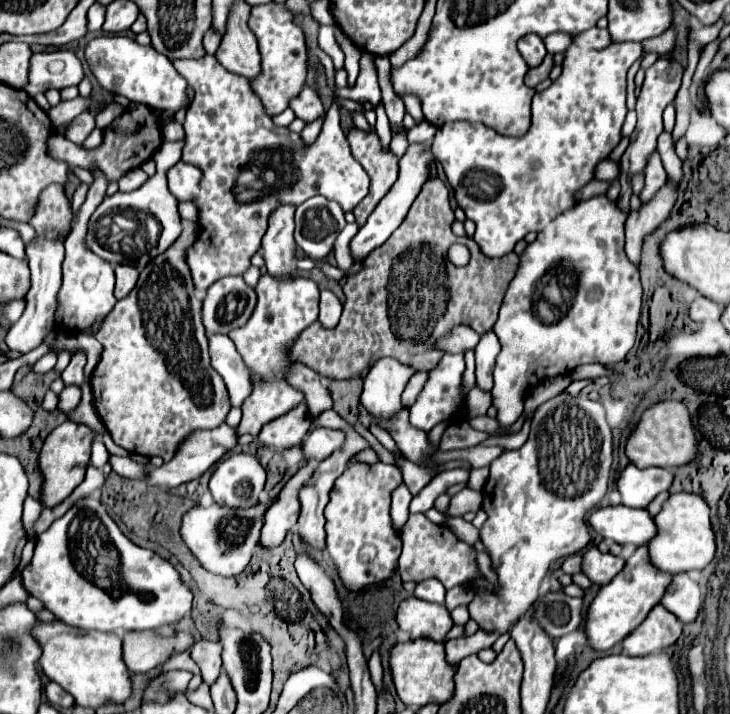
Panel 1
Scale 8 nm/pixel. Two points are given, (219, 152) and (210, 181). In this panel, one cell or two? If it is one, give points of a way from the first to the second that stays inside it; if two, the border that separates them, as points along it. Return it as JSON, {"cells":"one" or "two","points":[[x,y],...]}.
{"cells":"one","points":[[215,168]]}

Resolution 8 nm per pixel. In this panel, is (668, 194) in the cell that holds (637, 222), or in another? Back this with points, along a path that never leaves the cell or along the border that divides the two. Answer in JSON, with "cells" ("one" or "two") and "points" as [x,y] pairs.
{"cells":"one","points":[[651,210]]}

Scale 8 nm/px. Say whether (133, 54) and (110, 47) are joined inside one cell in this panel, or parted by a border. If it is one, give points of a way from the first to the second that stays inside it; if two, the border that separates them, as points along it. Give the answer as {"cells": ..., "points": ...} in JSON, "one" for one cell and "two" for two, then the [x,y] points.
{"cells":"one","points":[[121,55]]}

